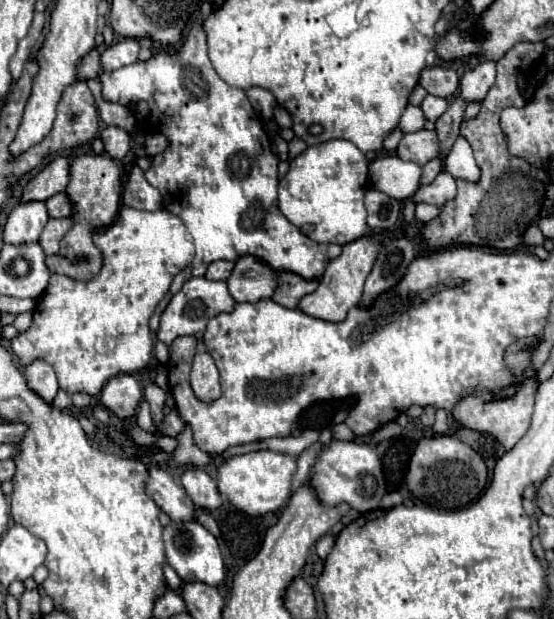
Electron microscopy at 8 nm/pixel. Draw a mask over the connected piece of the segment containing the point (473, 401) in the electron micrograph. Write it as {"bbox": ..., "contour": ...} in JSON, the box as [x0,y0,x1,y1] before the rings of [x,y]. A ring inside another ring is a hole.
{"bbox":[453,379,537,451],"contour":[[[527,379],[521,387],[521,391],[505,401],[493,401],[491,393],[487,391],[477,391],[475,395],[465,397],[463,401],[459,401],[453,409],[453,417],[455,421],[459,421],[463,427],[475,429],[475,431],[483,431],[483,433],[491,433],[507,451],[513,449],[519,439],[527,433],[529,425],[531,425],[531,413],[533,413],[533,399],[535,399],[535,391],[537,391],[537,381],[535,379]]]}

